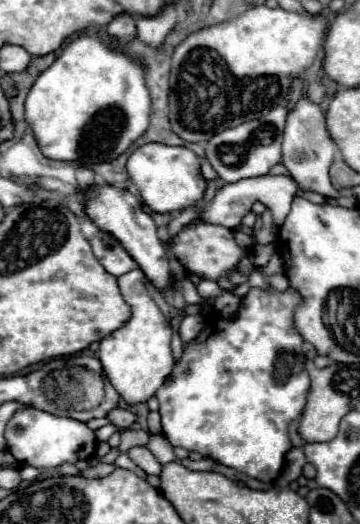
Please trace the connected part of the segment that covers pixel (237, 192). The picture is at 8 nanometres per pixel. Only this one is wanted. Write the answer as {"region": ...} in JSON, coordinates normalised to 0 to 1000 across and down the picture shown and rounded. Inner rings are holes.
{"region":[[[739,332],[739,336],[717,336],[717,340],[683,340],[683,344],[667,344],[667,347],[650,347],[650,351],[628,351],[622,359],[611,359],[600,366],[600,374],[567,389],[556,397],[556,408],[550,408],[550,424],[572,424],[572,427],[611,427],[611,431],[628,431],[628,435],[656,435],[656,427],[667,427],[667,420],[700,401],[700,389],[711,382],[722,382],[739,397],[756,401],[756,412],[761,412],[761,427],[767,431],[783,431],[783,424],[794,420],[800,412],[800,393],[811,389],[811,378],[822,374],[822,347],[800,336],[756,336],[756,332]]]}

